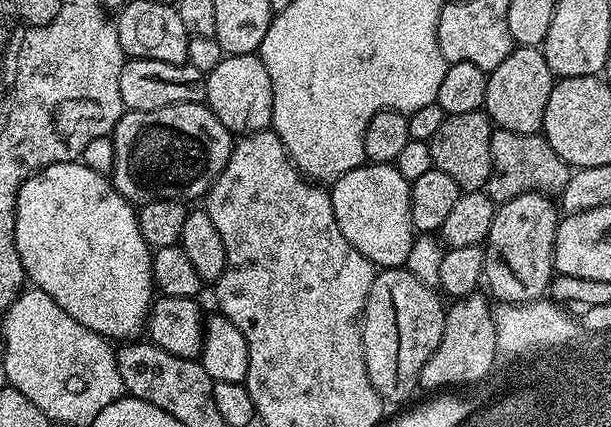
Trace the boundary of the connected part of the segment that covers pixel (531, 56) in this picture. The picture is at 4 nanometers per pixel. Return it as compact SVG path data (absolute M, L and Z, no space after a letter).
M517 46L499 68L488 71L483 109L494 127L507 132L536 134L543 127L543 116L547 112L547 100L551 97L554 81L555 76L551 68L547 68L547 60L540 48Z

